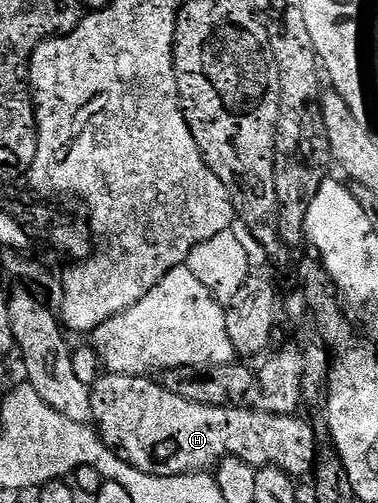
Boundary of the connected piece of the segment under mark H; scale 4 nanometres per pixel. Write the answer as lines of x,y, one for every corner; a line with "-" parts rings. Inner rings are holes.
107,372
99,376
90,390
93,424
104,444
117,453
132,467
157,477
179,477
185,473
201,473
217,466
225,457
235,457
244,463
261,467
277,465
295,479
311,472
319,456
318,441
314,429
306,421
297,421
297,416
281,417
278,413
264,413
250,407
208,407
200,403
188,403
180,395
172,395
157,380
146,375

